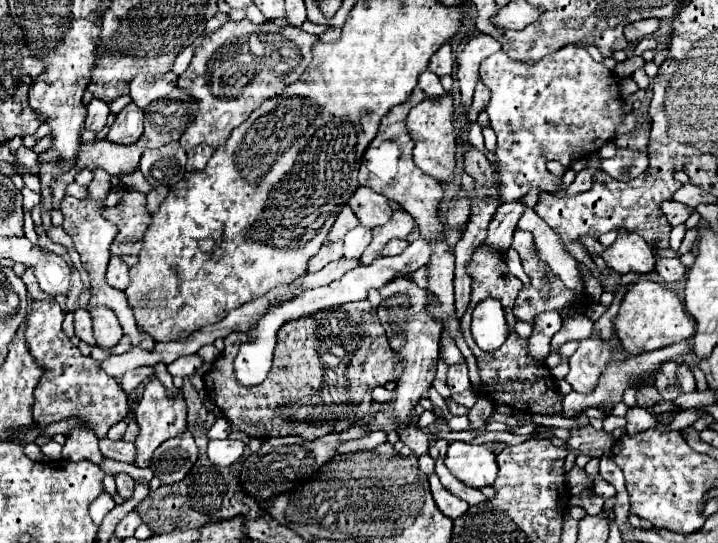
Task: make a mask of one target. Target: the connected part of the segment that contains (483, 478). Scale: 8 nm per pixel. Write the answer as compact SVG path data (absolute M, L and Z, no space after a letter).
M451 442L445 458L451 474L471 488L491 486L497 478L497 462L493 444Z

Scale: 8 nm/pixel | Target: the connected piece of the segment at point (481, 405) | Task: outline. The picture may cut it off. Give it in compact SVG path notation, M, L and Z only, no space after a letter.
M479 396L479 400L477 400L477 404L469 410L469 420L471 420L471 428L473 430L481 430L485 424L485 418L489 416L493 412L493 404L491 404L491 400L487 400L485 396Z

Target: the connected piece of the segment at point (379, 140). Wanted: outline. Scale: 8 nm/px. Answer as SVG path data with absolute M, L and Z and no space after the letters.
M415 88L409 96L409 102L399 104L385 114L385 118L379 124L377 136L373 138L373 142L369 144L369 148L363 154L363 162L359 168L359 184L373 188L375 192L399 202L403 206L403 210L407 210L415 218L415 222L419 224L421 236L435 240L435 236L439 232L443 232L443 224L437 218L437 208L439 208L439 202L443 198L443 188L435 178L427 176L425 172L421 172L413 164L413 156L411 156L413 140L411 140L407 126L405 126L407 112L415 104L419 104L421 100L423 100L423 92L419 92L419 88Z

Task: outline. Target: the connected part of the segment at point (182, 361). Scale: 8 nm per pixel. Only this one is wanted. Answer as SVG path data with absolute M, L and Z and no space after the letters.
M189 354L189 356L181 356L175 362L171 362L167 366L167 370L169 370L171 376L185 378L185 376L191 376L201 364L203 364L203 358L199 354Z

